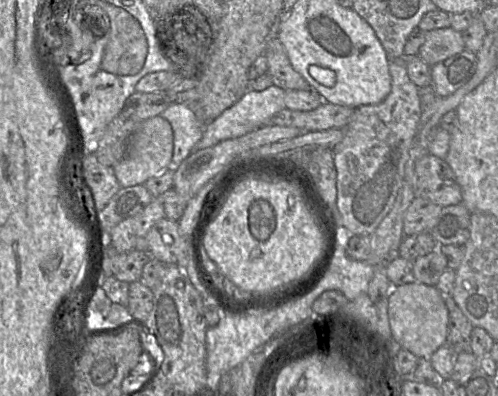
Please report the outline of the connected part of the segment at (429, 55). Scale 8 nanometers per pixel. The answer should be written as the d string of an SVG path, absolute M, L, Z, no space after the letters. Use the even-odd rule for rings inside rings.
M451 27L427 31L418 56L430 67L465 49L462 32Z

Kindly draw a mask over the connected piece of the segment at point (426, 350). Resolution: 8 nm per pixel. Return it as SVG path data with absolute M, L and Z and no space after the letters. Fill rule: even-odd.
M414 282L393 287L388 296L388 318L394 348L404 348L419 359L429 359L446 344L448 309L435 286Z

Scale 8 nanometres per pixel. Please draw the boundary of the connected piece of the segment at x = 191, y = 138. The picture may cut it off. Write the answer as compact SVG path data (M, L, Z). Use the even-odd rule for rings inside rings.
M172 103L160 116L171 124L173 130L172 167L176 170L202 139L204 125L197 119L191 104Z

